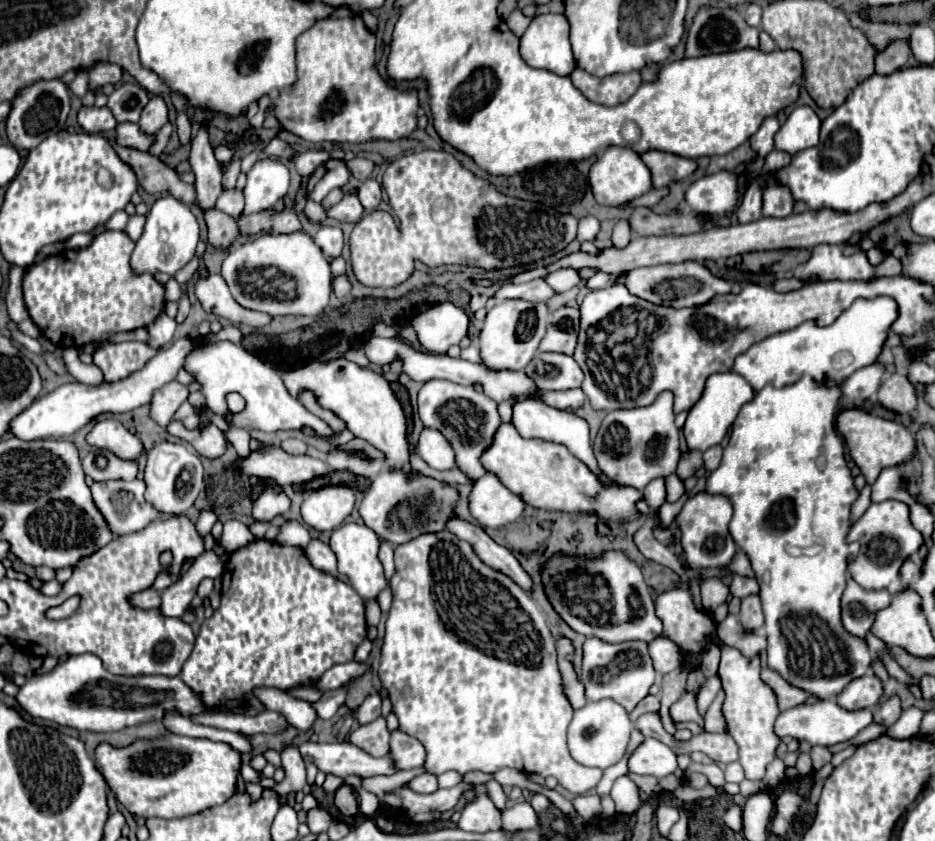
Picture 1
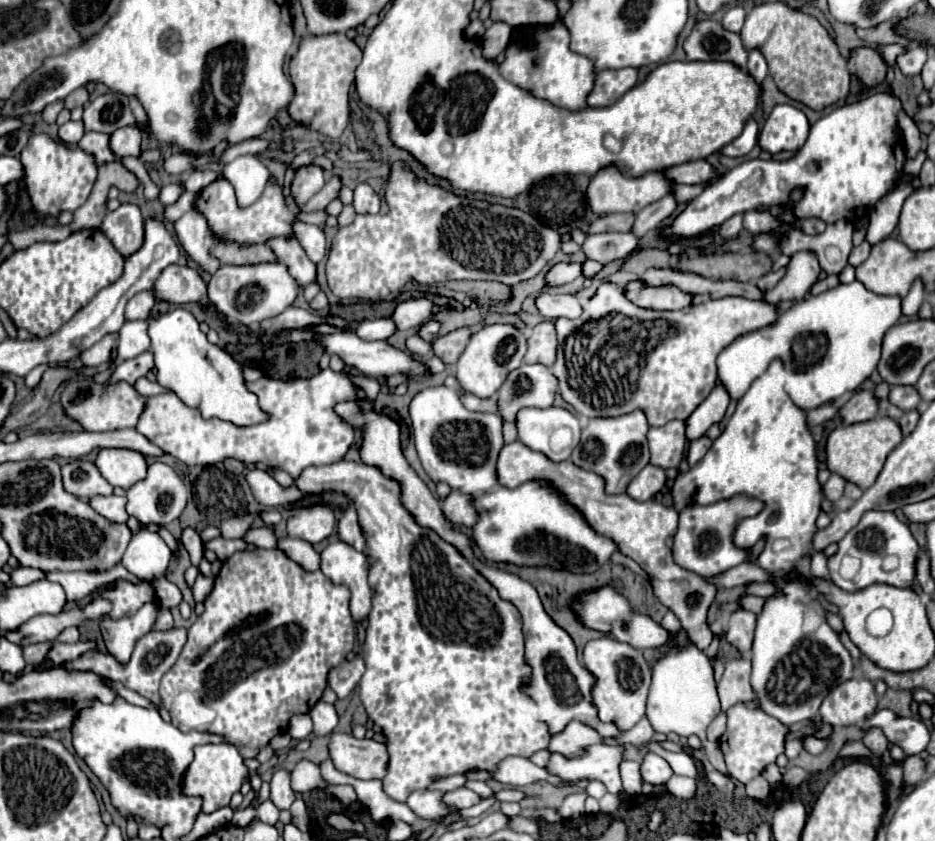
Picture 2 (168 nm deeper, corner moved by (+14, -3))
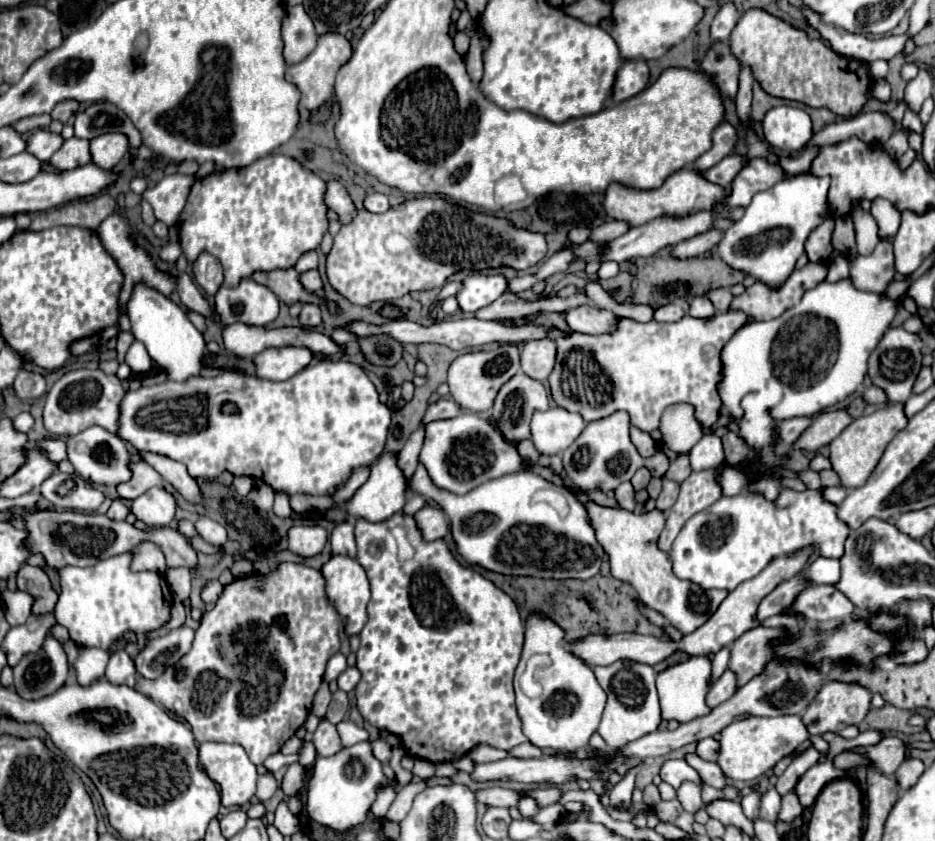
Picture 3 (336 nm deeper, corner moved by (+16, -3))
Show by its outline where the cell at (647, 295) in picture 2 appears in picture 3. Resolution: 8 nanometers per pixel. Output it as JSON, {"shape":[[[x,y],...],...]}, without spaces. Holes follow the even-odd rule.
{"shape":[[[664,304],[654,312],[654,320],[658,322],[676,322],[684,316],[686,312],[678,304]]]}

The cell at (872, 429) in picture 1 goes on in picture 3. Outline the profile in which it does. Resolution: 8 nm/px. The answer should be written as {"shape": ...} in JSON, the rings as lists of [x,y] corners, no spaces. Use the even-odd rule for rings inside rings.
{"shape":[[[890,404],[886,408],[880,408],[868,416],[856,418],[848,428],[842,430],[838,438],[830,442],[830,462],[832,470],[840,476],[844,488],[858,488],[868,482],[868,476],[874,472],[884,448],[888,442],[908,424],[904,410],[900,404]]]}

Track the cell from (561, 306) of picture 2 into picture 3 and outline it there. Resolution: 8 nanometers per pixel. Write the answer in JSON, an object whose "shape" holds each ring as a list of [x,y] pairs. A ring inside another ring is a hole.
{"shape":[[[592,304],[576,306],[576,308],[568,310],[564,316],[566,316],[570,330],[584,332],[584,334],[612,332],[618,322],[616,314],[612,314],[610,310],[602,310],[598,306],[592,306]]]}

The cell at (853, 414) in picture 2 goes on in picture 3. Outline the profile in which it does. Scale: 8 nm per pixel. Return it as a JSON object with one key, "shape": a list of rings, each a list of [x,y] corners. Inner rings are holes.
{"shape":[[[838,408],[832,412],[822,412],[814,418],[810,428],[794,442],[794,448],[818,452],[818,448],[830,444],[854,418],[846,408]]]}

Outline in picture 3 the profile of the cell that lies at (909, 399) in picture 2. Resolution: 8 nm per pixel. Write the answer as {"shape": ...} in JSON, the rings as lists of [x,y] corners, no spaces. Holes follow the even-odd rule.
{"shape":[[[870,386],[866,392],[864,392],[864,400],[868,404],[886,404],[888,398],[884,396],[884,390],[882,388],[876,388],[876,386]]]}

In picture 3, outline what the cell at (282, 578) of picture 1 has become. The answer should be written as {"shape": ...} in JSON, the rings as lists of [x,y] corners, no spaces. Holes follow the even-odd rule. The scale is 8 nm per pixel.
{"shape":[[[282,562],[266,574],[250,574],[226,584],[214,608],[204,612],[190,652],[176,666],[166,668],[156,680],[138,676],[136,688],[188,722],[198,742],[240,744],[252,764],[260,766],[306,722],[312,700],[322,684],[326,662],[338,650],[340,618],[336,606],[328,600],[322,572],[310,566]]]}

